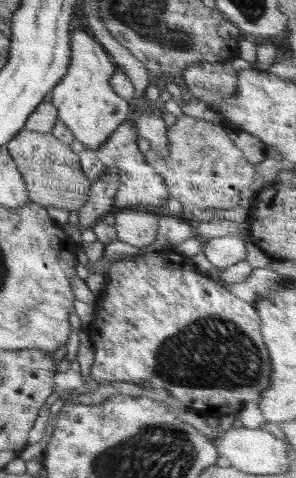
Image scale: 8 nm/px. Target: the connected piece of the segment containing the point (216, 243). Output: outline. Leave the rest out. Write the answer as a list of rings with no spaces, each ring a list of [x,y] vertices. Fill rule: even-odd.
[[[238,235],[213,238],[205,244],[202,252],[213,266],[217,266],[219,269],[227,268],[241,260],[246,260],[245,238]]]

